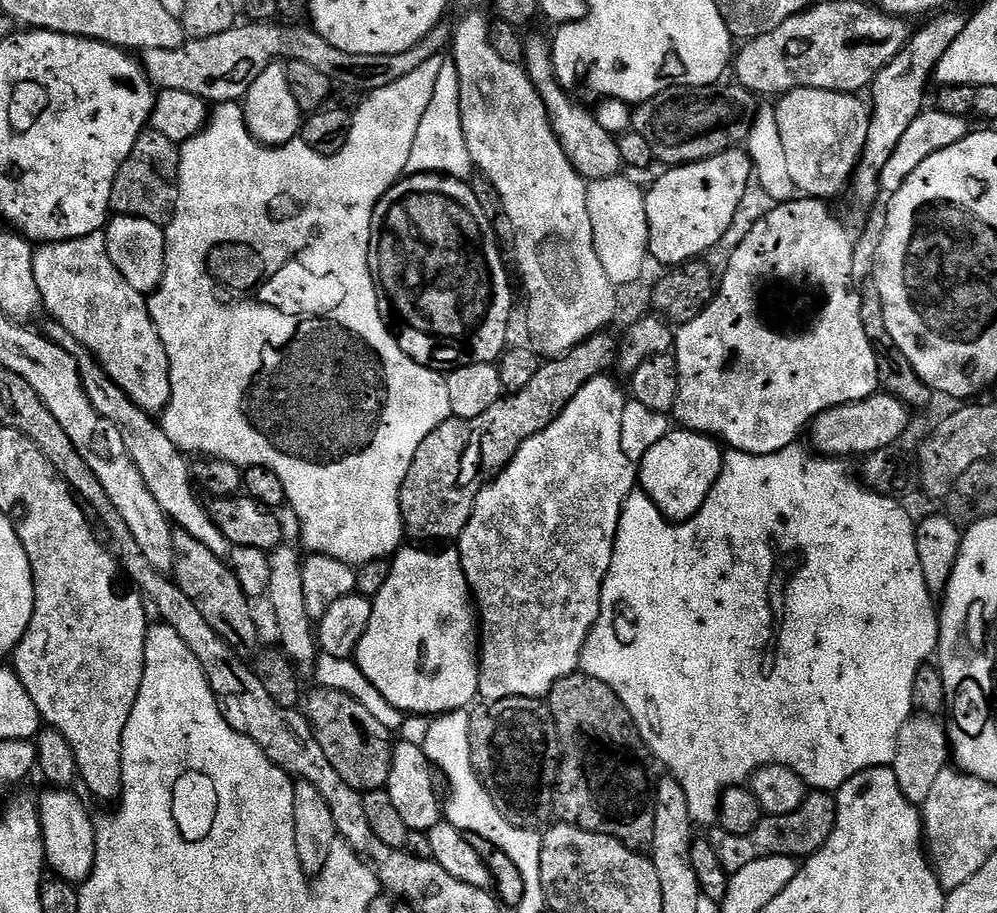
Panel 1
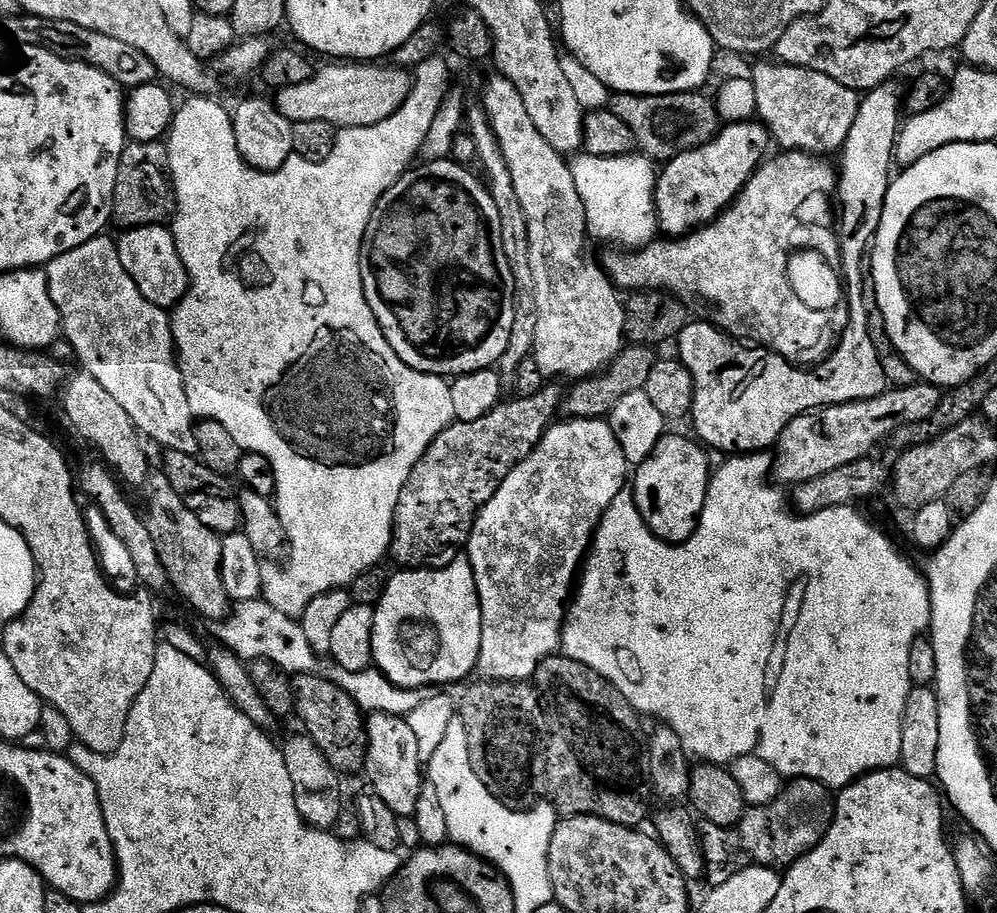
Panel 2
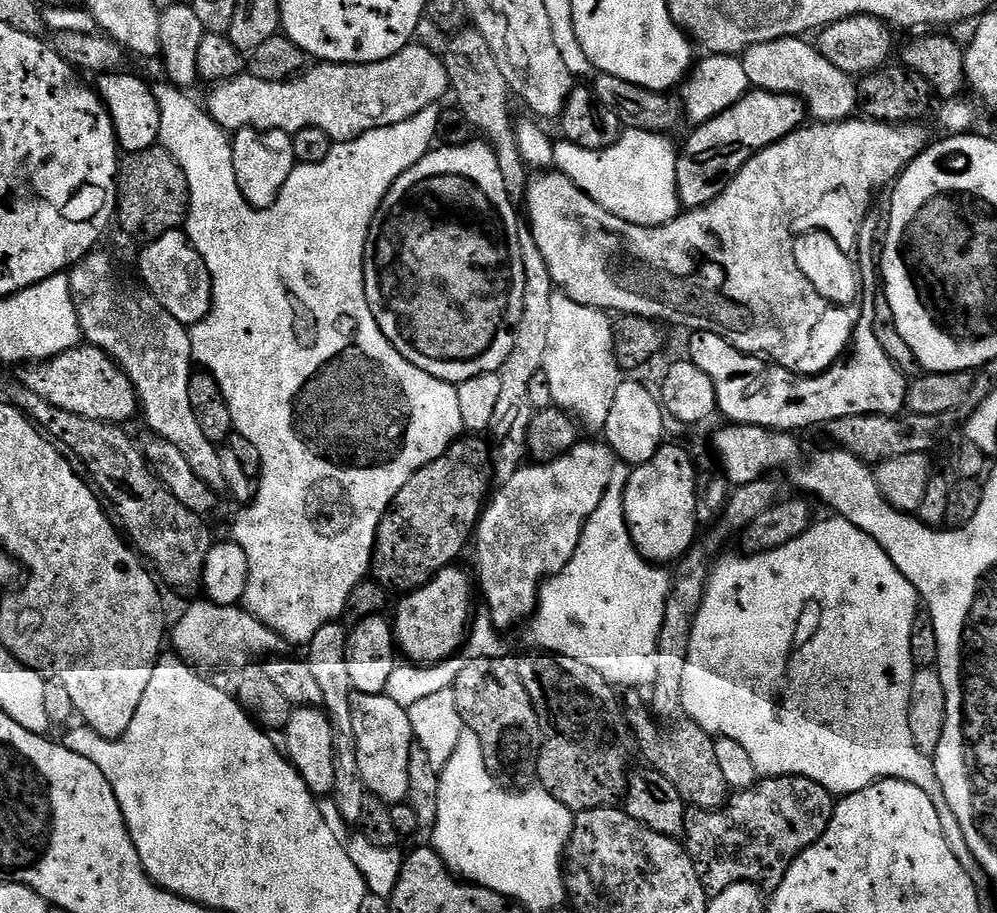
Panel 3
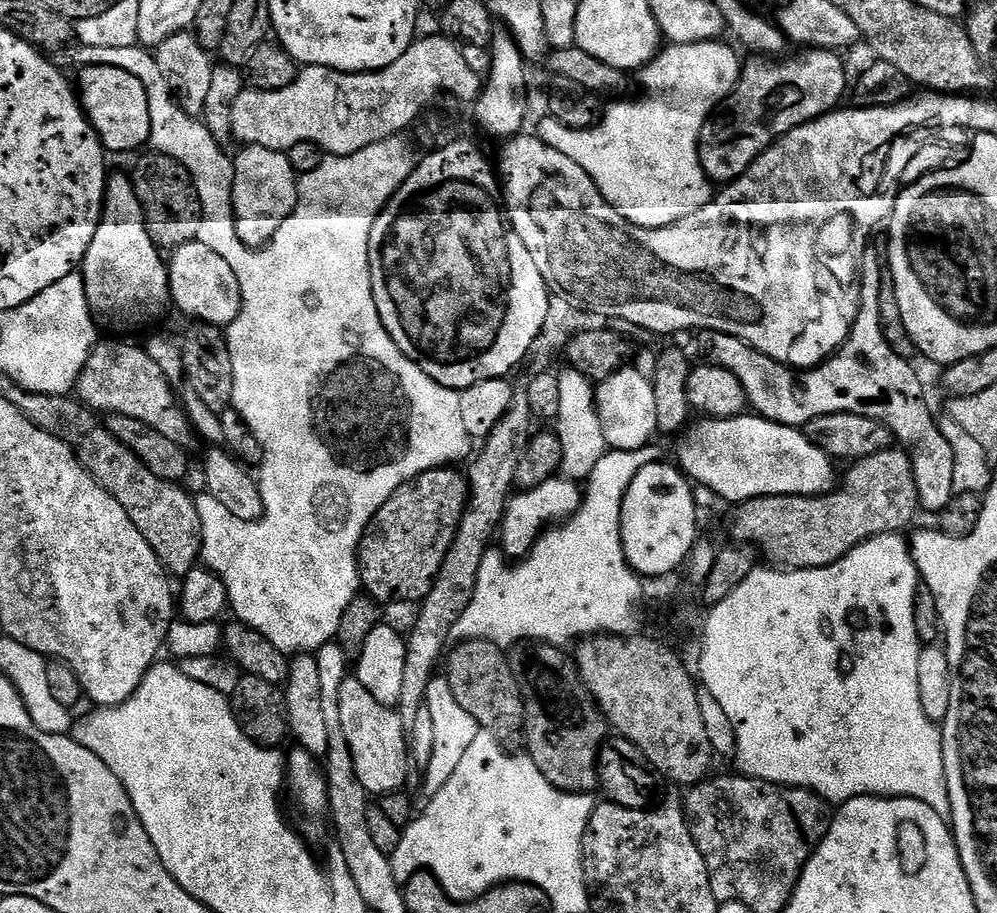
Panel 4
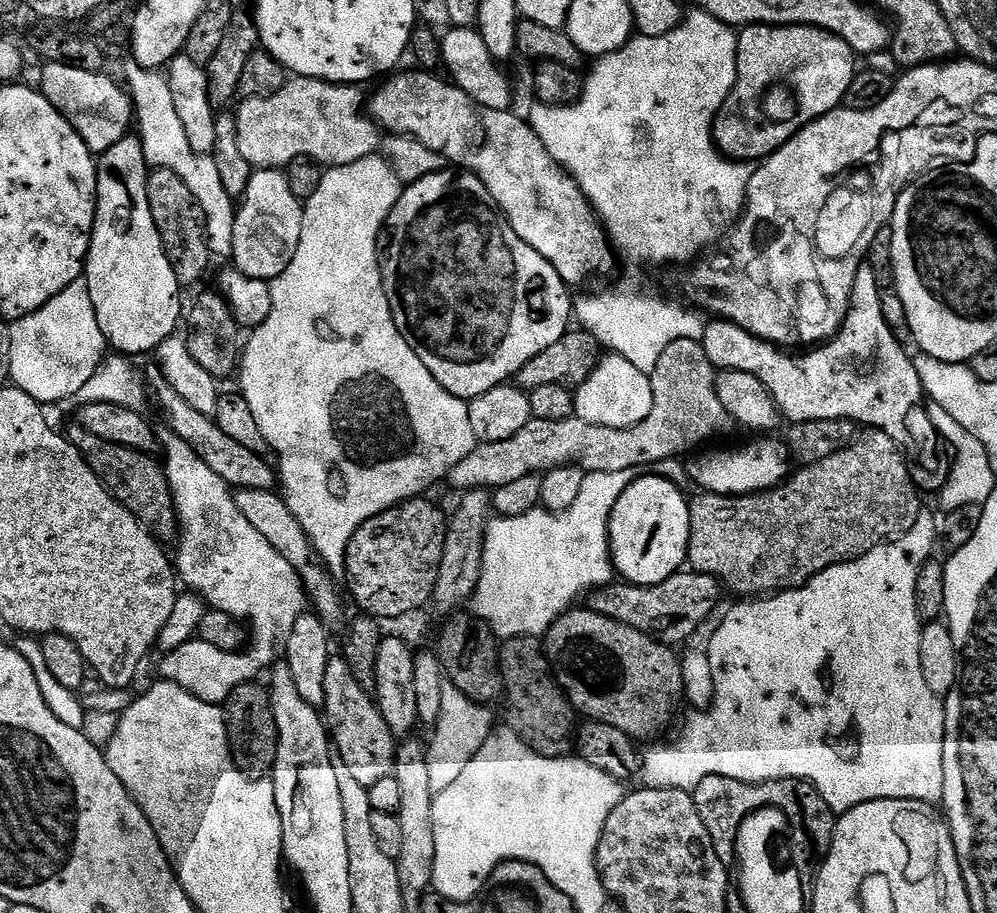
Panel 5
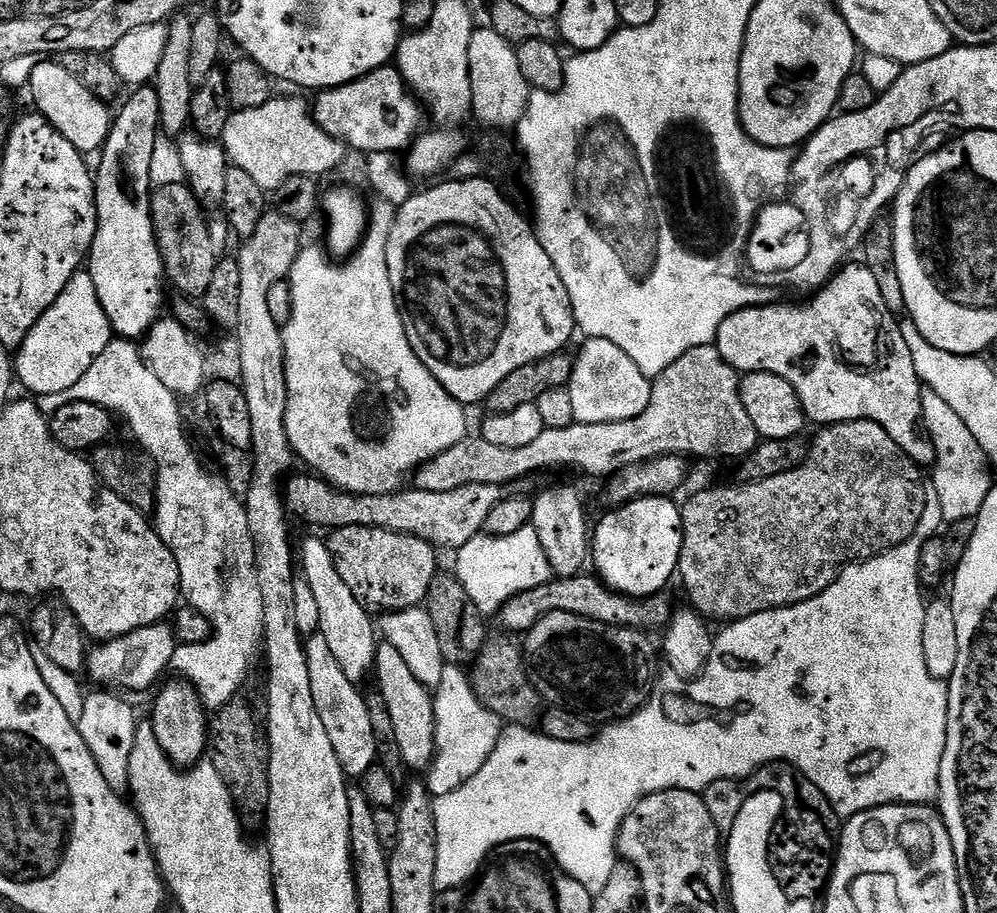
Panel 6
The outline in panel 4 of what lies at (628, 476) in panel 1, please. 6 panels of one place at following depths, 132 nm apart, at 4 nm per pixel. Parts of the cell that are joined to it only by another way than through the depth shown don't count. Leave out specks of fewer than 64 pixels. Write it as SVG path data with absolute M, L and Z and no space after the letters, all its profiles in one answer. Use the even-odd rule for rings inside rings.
M553 478L542 482L542 486L537 488L517 491L509 499L504 519L500 521L498 529L498 544L505 557L523 558L527 556L549 526L559 525L578 511L581 499L581 485L567 478Z

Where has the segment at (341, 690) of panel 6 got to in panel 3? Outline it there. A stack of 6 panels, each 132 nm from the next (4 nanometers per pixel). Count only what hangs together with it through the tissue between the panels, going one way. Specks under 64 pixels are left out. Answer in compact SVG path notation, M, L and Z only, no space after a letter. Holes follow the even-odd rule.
M356 692L352 698L352 713L358 770L362 770L362 782L371 795L382 798L389 806L405 803L410 790L410 750L414 746L408 708L394 702L394 698L383 692Z

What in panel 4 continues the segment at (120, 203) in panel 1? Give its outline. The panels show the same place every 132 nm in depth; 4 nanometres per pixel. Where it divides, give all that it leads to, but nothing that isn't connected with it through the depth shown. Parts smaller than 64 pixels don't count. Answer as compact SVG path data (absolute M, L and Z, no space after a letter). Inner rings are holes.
M151 155L139 157L141 160L130 172L130 179L144 211L144 219L148 221L150 238L161 250L175 250L200 235L200 191L194 186L186 166L169 156Z

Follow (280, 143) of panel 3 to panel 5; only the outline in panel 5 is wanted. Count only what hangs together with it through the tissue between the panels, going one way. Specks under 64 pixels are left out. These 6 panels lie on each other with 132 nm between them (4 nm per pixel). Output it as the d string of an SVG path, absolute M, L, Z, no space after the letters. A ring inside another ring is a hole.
M279 168L253 171L250 184L239 197L236 219L232 221L231 263L236 271L255 280L269 282L280 276L294 258L302 238L304 206L290 190L287 175Z

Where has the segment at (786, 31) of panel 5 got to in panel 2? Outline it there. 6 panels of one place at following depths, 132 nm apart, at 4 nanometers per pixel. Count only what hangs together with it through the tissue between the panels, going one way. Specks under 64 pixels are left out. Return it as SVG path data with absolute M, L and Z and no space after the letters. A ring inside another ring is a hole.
M755 119L725 123L706 146L692 148L667 161L656 182L655 213L659 231L665 237L679 238L712 223L764 163L769 155L768 142L768 129Z

